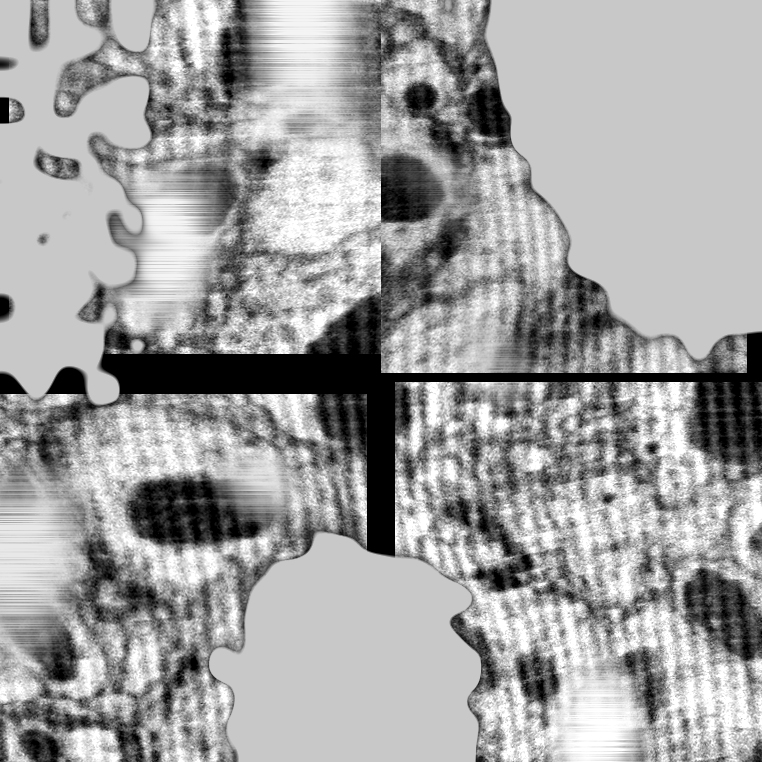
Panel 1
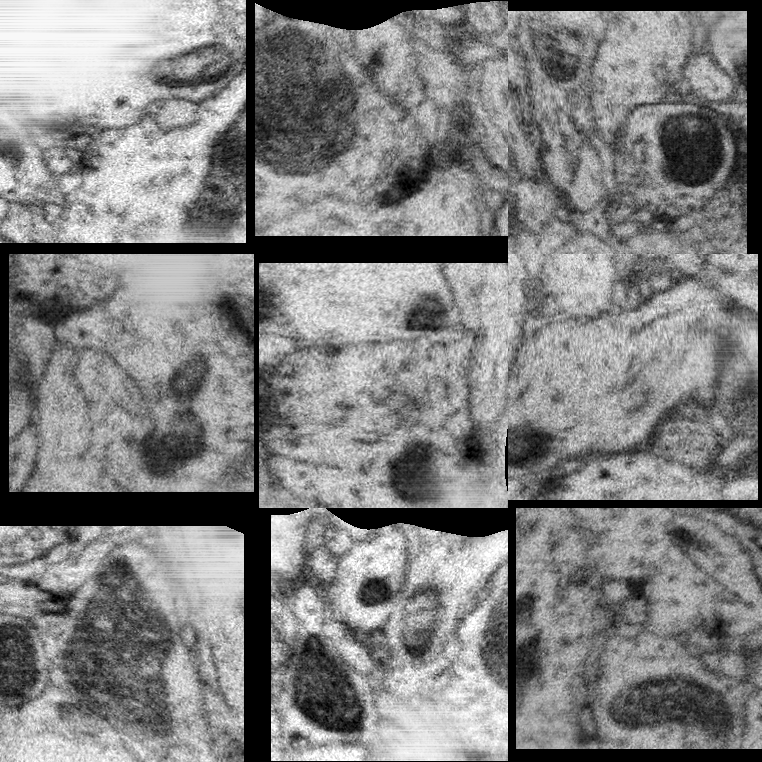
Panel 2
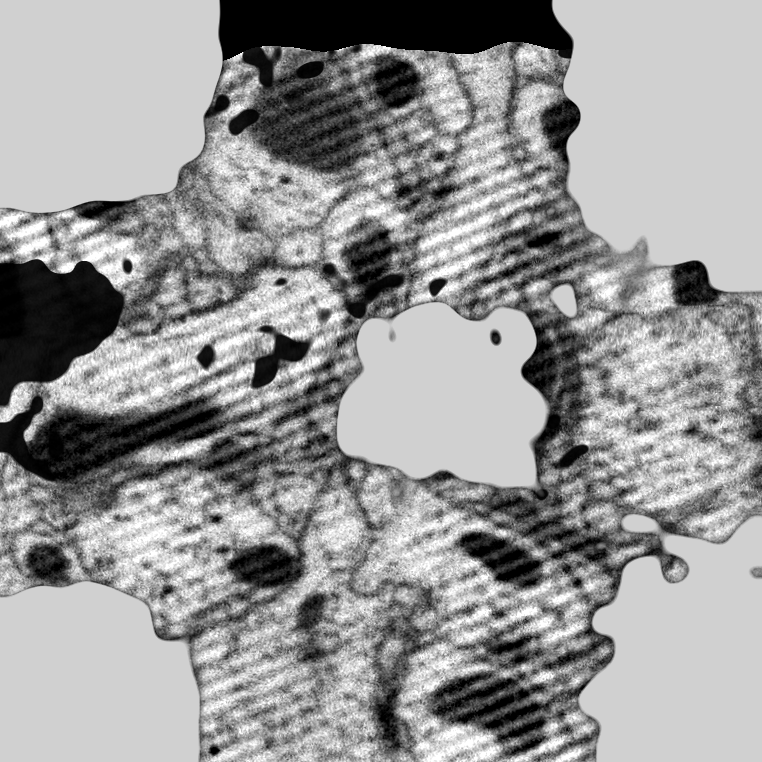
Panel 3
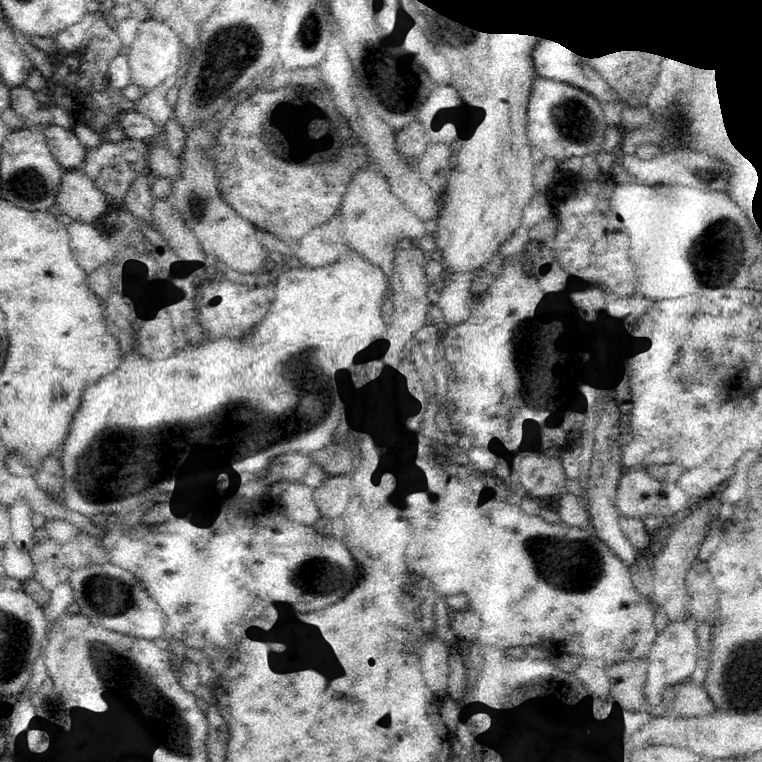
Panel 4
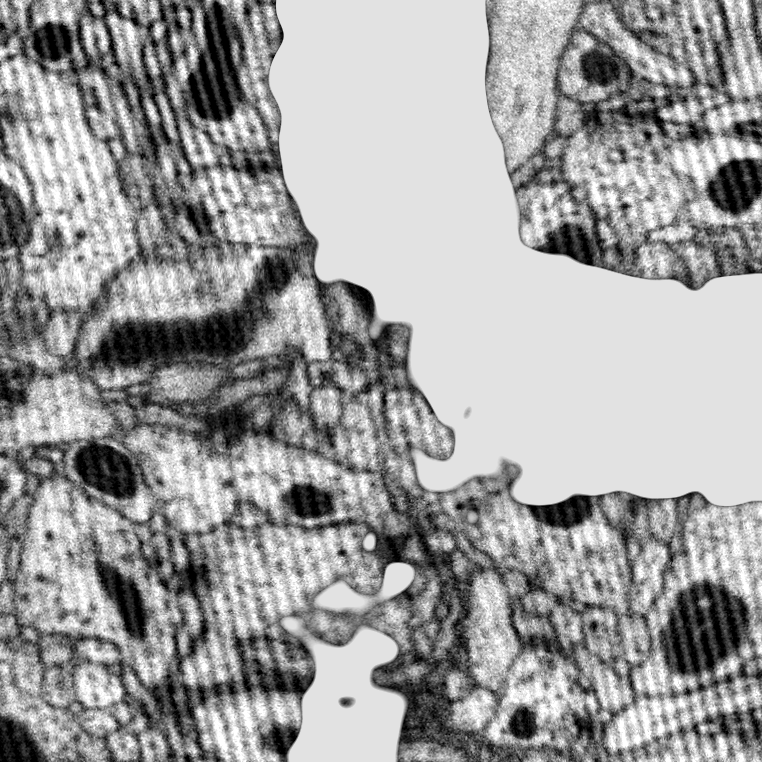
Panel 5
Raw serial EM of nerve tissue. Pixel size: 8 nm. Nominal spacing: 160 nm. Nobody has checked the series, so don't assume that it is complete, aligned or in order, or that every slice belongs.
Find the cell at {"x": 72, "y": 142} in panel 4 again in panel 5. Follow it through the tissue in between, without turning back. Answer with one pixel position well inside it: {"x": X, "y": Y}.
{"x": 96, "y": 38}

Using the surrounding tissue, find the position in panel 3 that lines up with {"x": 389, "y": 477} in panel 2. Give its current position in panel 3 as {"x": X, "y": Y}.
{"x": 679, "y": 451}

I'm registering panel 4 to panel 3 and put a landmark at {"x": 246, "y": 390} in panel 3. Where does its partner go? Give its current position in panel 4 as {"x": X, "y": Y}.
{"x": 277, "y": 408}

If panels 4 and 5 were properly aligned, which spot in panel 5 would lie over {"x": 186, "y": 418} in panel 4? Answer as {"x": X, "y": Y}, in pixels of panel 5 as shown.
{"x": 193, "y": 307}

